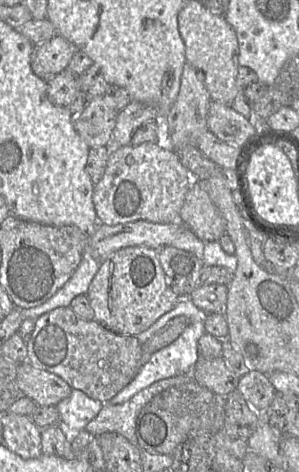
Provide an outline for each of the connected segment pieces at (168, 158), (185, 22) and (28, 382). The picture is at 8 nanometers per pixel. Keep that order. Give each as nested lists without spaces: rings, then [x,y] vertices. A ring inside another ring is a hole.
[[[163,141],[114,147],[102,179],[94,185],[97,220],[108,226],[138,220],[158,224],[176,222],[191,184],[192,176],[177,152]]]
[[[185,1],[178,14],[178,27],[185,45],[186,61],[201,72],[211,100],[230,105],[241,92],[237,83],[239,44],[225,16],[213,14],[205,4]]]
[[[28,361],[18,364],[13,381],[21,395],[40,406],[56,406],[67,398],[72,390],[59,376],[36,368]]]

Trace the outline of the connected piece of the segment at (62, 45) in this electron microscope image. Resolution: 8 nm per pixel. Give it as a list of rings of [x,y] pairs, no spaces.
[[[56,34],[50,40],[35,45],[31,54],[32,71],[39,78],[49,81],[68,69],[76,50],[74,44]]]

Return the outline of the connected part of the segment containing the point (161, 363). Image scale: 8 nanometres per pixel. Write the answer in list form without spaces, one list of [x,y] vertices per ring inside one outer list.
[[[180,298],[169,312],[162,315],[147,330],[136,335],[136,338],[142,344],[149,340],[158,330],[163,328],[171,319],[177,316],[185,316],[190,321],[182,334],[168,346],[154,352],[149,361],[138,371],[133,380],[119,393],[117,393],[108,403],[122,404],[132,398],[136,393],[147,388],[156,381],[177,375],[190,375],[198,360],[198,340],[206,332],[204,328],[206,315],[207,314],[198,309],[189,298]]]

